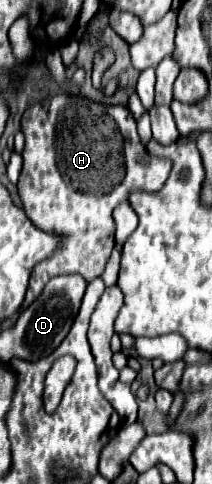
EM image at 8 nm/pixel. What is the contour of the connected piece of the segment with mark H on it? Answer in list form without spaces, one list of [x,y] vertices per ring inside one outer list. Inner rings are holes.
[[[54,96],[46,98],[40,104],[28,106],[22,116],[22,132],[26,136],[26,148],[22,152],[24,166],[18,178],[18,194],[22,198],[22,206],[26,216],[42,230],[56,230],[66,236],[62,248],[54,254],[54,258],[44,260],[34,266],[26,298],[22,302],[22,310],[28,308],[48,284],[50,278],[60,274],[82,274],[84,280],[92,280],[104,272],[104,266],[110,258],[114,248],[114,208],[120,202],[126,202],[134,190],[156,192],[166,182],[170,172],[170,162],[150,156],[148,150],[142,146],[136,120],[126,106],[102,106],[78,96]]]

